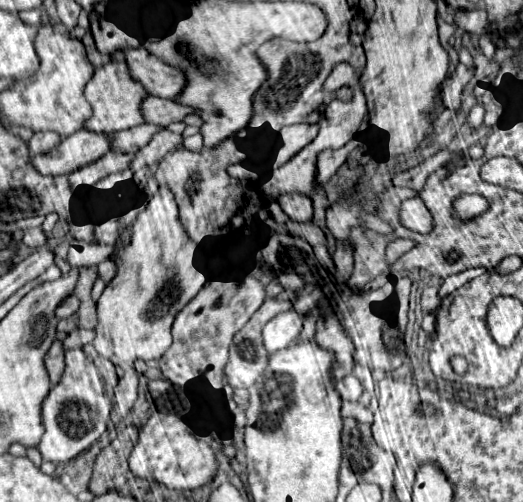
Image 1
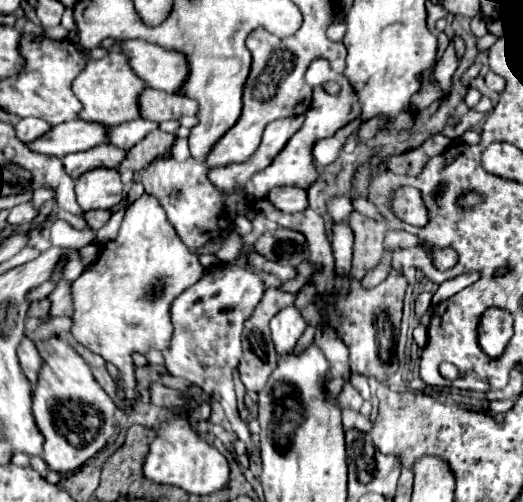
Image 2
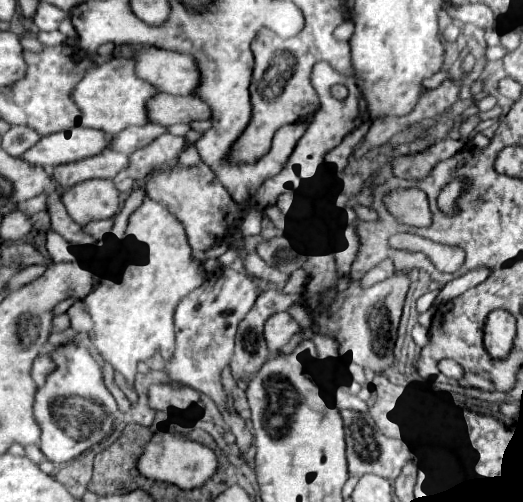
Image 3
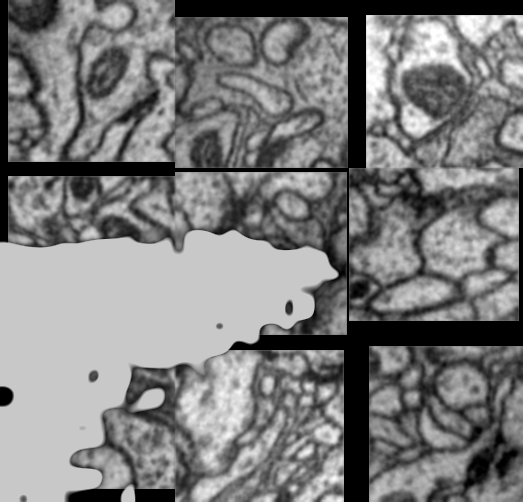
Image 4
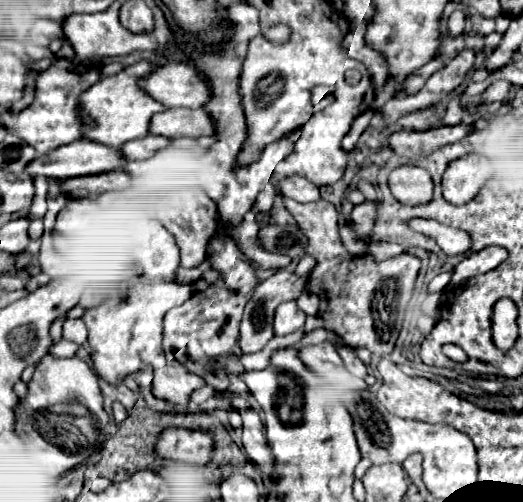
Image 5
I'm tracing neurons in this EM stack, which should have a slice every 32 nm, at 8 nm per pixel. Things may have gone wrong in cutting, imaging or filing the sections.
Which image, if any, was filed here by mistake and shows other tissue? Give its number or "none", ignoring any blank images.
none

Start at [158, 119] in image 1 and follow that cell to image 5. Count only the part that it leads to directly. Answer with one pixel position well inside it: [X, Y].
[174, 124]

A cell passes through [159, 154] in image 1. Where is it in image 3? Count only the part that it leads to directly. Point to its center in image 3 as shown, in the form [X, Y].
[164, 151]

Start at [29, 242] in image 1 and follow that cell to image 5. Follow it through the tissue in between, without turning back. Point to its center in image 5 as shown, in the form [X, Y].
[13, 238]

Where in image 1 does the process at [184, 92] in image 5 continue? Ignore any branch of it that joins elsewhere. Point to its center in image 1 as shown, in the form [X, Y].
[158, 80]

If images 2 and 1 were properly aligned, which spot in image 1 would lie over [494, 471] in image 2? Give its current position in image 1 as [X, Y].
[498, 479]

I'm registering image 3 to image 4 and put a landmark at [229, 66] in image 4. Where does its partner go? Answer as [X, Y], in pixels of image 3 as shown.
[402, 225]

